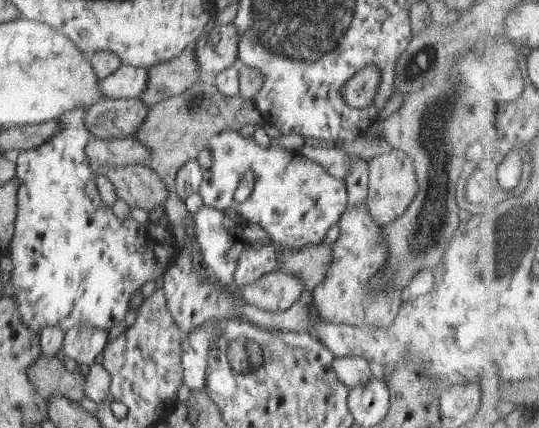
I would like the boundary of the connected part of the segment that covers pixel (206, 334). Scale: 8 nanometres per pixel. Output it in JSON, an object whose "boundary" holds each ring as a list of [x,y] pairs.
{"boundary":[[[219,321],[216,323],[207,323],[207,325],[197,326],[190,330],[187,338],[181,342],[182,368],[184,369],[184,384],[191,391],[200,390],[204,387],[206,369],[208,366],[208,351],[212,337],[220,329]]]}

